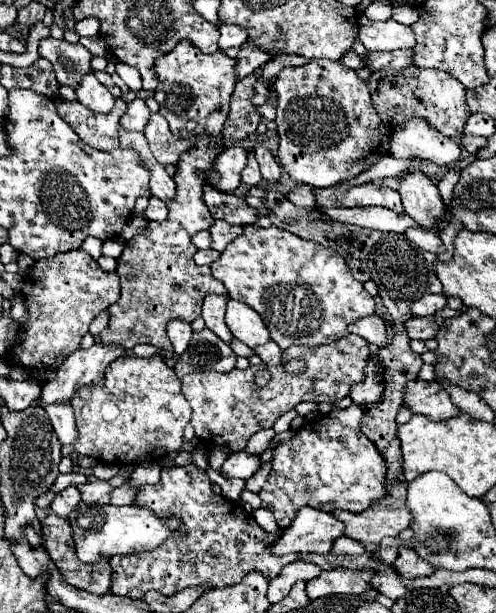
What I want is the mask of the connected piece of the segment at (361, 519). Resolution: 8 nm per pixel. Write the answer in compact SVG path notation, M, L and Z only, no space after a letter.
M389 481L387 483L387 495L379 501L373 501L363 513L349 513L349 511L333 511L339 521L345 523L345 535L363 543L371 553L377 551L383 537L397 537L401 531L405 531L411 525L411 513L405 507L405 495L407 489L403 487L403 481Z

